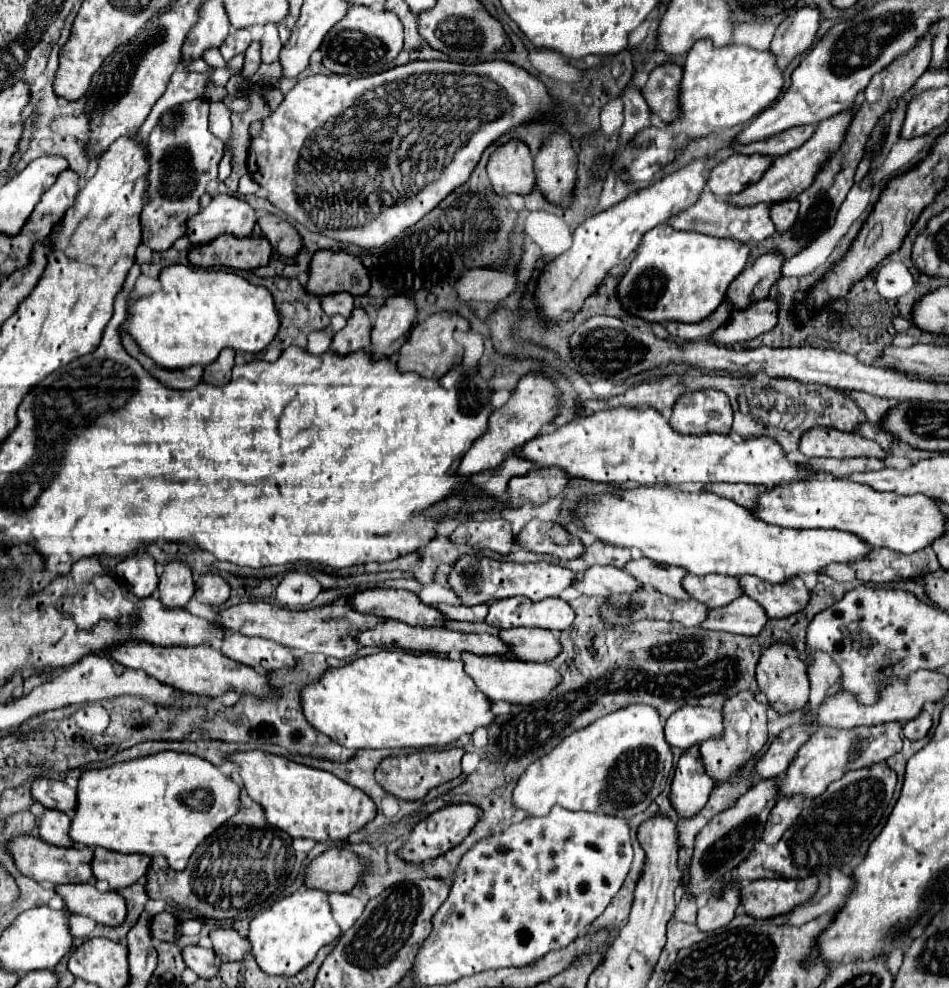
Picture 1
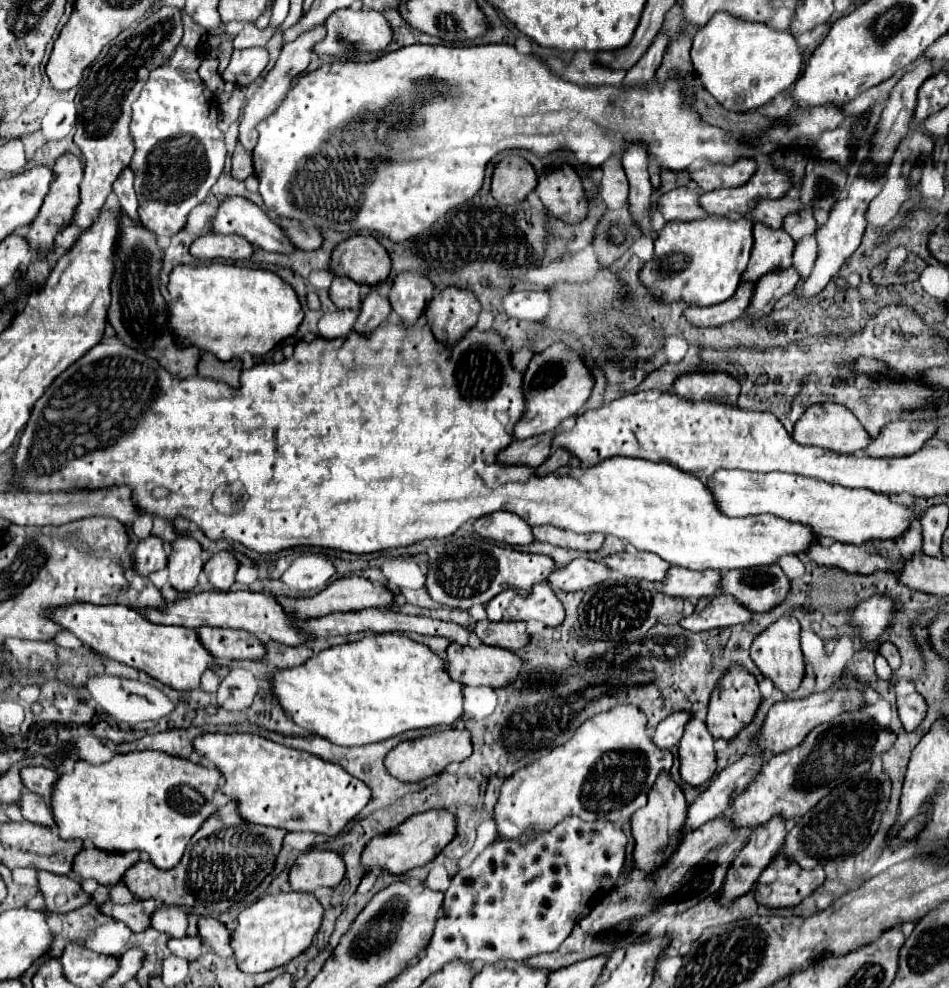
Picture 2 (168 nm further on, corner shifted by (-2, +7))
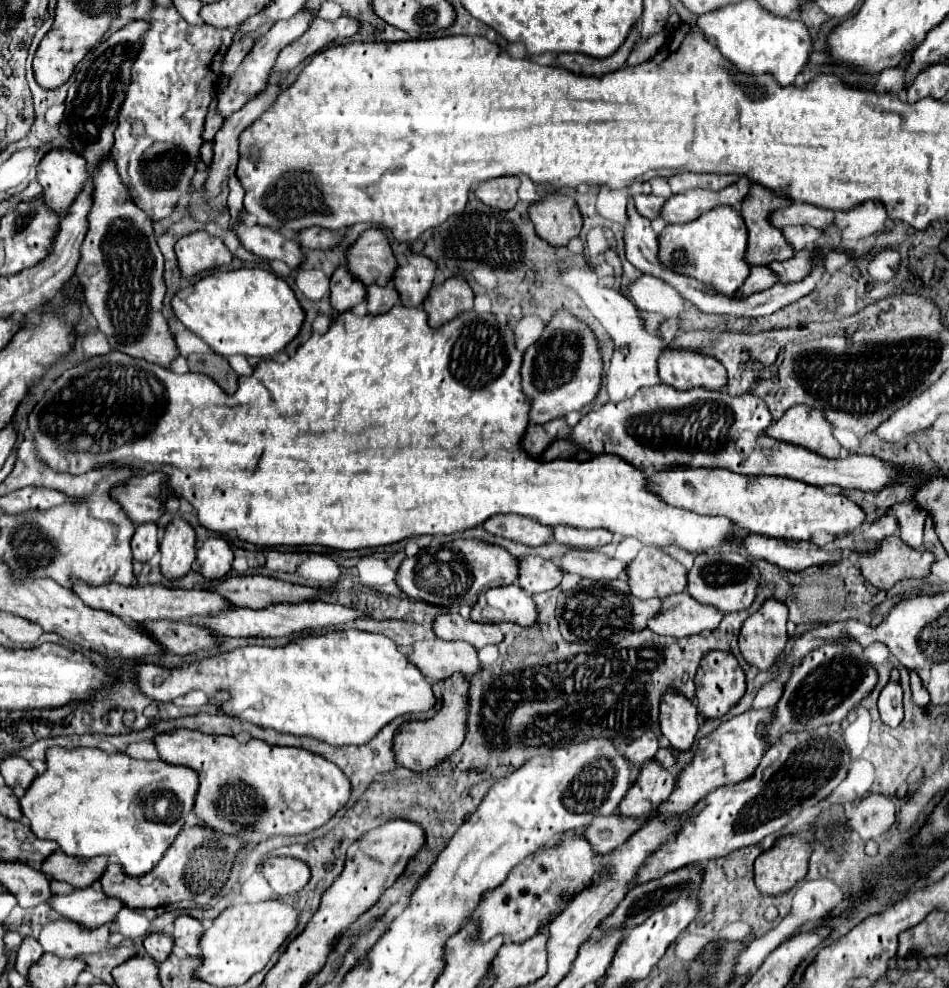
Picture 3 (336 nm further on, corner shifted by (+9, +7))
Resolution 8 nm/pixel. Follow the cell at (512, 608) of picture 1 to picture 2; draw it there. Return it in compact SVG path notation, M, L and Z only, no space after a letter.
M546 583L534 585L526 597L516 591L502 591L486 605L486 613L490 621L536 619L550 627L558 627L564 621L564 607Z

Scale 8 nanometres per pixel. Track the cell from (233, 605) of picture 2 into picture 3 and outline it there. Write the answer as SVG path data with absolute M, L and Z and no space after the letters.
M73 583L73 591L81 597L81 601L93 609L103 609L107 613L113 613L123 619L131 619L133 623L143 621L157 621L157 619L171 619L171 621L187 621L197 615L217 615L233 605L223 599L223 595L215 595L213 591L203 589L181 589L181 587L167 587L167 585L145 585L145 587L125 587L119 583L107 583L99 587L91 585L79 585Z

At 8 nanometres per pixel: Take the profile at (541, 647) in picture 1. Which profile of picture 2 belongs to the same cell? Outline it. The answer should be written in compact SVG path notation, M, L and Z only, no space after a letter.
M478 621L472 627L472 633L484 643L484 645L494 645L502 649L520 649L528 641L526 633L526 623L522 621Z

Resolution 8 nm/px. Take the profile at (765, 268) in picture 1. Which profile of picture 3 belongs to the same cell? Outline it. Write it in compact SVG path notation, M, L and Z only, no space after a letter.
M759 183L751 185L751 191L749 191L749 195L741 207L741 215L743 215L745 225L749 229L749 243L747 243L745 261L751 267L753 265L769 265L771 261L785 261L785 259L793 257L793 247L787 243L783 233L769 223L769 213L775 211L777 207L787 207L789 203L791 203L791 199L775 195L773 191L767 191L767 187L759 187Z

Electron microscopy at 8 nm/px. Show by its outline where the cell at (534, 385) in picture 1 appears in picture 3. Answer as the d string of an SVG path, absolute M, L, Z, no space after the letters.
M567 311L555 313L541 339L533 343L523 355L521 387L531 403L529 423L543 425L551 419L559 419L571 411L583 409L595 399L599 391L601 369L601 353L591 329Z

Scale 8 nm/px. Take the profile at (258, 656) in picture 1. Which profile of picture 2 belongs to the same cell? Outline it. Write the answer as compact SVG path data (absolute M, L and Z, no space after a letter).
M198 627L196 629L202 647L214 657L234 659L262 659L262 643L246 631L220 629L220 627Z

